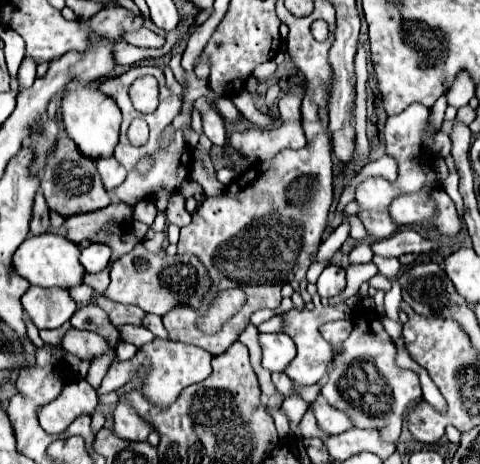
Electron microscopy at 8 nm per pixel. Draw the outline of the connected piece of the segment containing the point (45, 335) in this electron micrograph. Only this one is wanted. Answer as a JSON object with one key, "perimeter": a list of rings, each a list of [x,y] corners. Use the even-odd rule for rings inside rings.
{"perimeter":[[[67,322],[63,328],[57,328],[57,330],[41,330],[39,336],[43,338],[43,342],[55,342],[55,344],[59,344],[59,338],[61,338],[69,328],[71,328],[71,324]]]}

